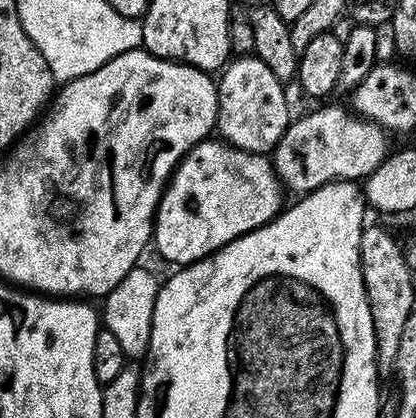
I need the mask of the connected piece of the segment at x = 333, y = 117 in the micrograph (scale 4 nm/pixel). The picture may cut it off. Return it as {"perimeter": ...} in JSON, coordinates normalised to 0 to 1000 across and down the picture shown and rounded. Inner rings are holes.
{"perimeter":[[[810,254],[776,258],[702,294],[656,364],[659,404],[695,455],[700,450],[714,457],[714,464],[740,464],[796,435],[832,433],[839,421],[832,411],[839,380],[887,411],[911,407],[945,364],[933,328],[938,323],[911,297],[863,285],[839,263],[834,268]]]}

